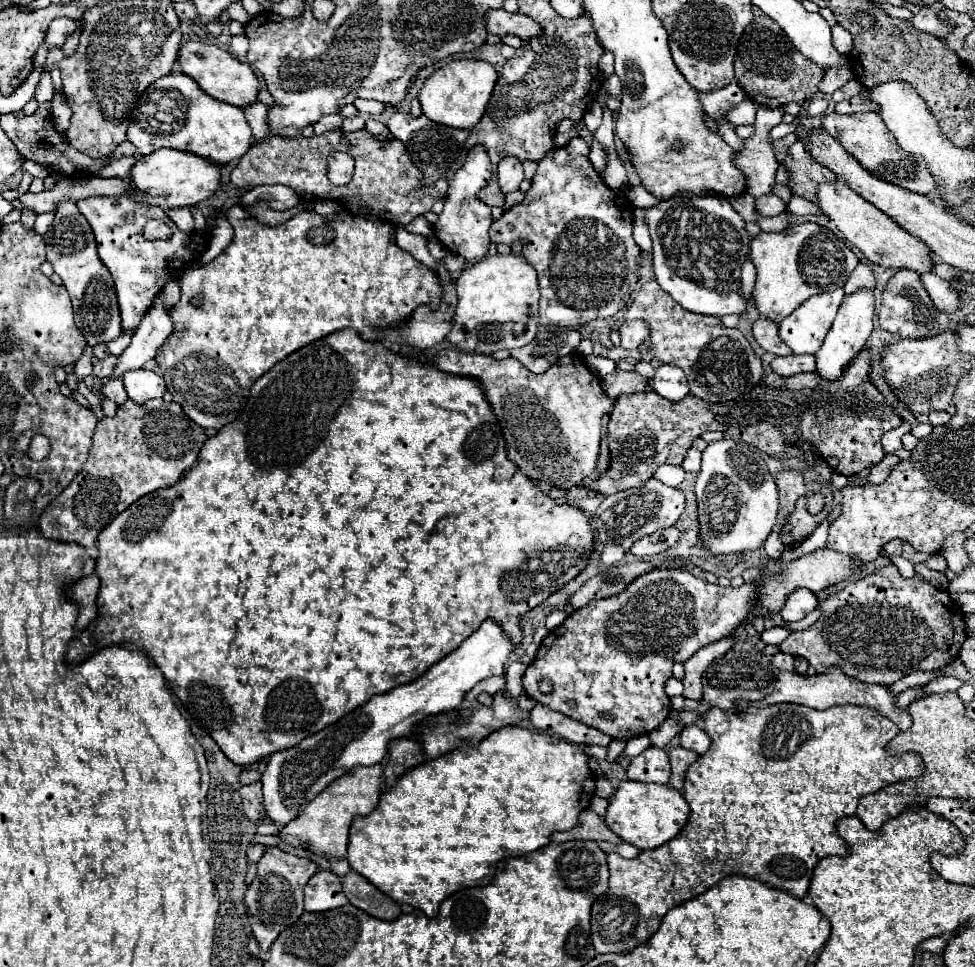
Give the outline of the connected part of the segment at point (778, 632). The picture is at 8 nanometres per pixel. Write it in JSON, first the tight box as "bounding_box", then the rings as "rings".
{"bounding_box":[760,628,790,646],"rings":[[[772,628],[772,630],[764,630],[764,632],[760,634],[760,640],[762,640],[764,644],[774,644],[774,646],[778,646],[788,634],[790,634],[790,630],[786,630],[786,628]]]}

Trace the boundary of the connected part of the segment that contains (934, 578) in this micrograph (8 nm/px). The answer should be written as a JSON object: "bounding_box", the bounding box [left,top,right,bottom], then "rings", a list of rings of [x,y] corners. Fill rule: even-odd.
{"bounding_box":[915,564,948,590],"rings":[[[915,564],[917,565],[917,569],[915,571],[920,574],[927,582],[930,582],[936,588],[940,588],[942,590],[947,590],[948,587],[948,579],[945,574],[939,571],[930,570],[925,564]]]}

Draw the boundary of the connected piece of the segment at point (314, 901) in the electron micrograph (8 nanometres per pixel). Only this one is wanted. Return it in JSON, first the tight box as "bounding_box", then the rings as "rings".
{"bounding_box":[304,870,348,912],"rings":[[[318,870],[304,888],[304,908],[308,912],[324,912],[348,904],[340,878],[330,870]]]}

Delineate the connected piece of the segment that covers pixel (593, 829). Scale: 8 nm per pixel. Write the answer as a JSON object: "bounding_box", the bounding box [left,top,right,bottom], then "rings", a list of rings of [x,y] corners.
{"bounding_box":[552,810,622,844],"rings":[[[584,810],[578,818],[578,824],[572,830],[552,834],[552,842],[568,842],[568,840],[608,840],[612,844],[620,844],[622,840],[604,824],[600,816],[592,810]]]}

